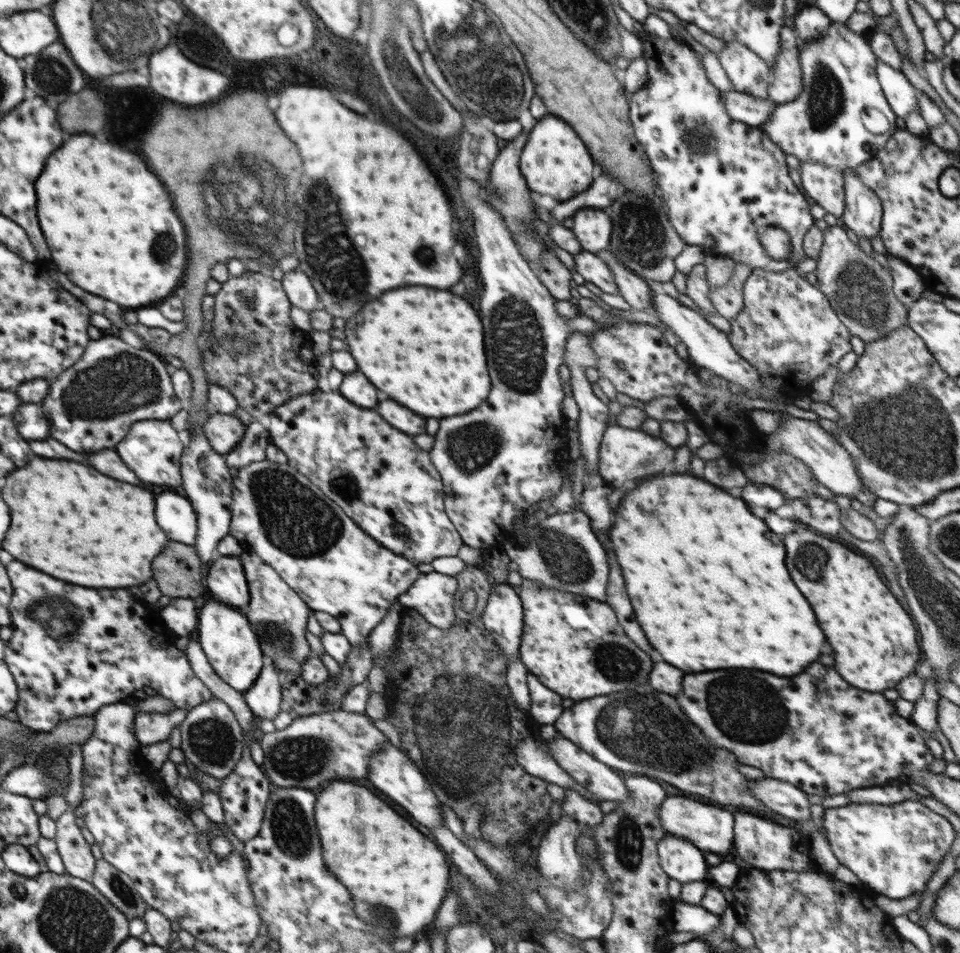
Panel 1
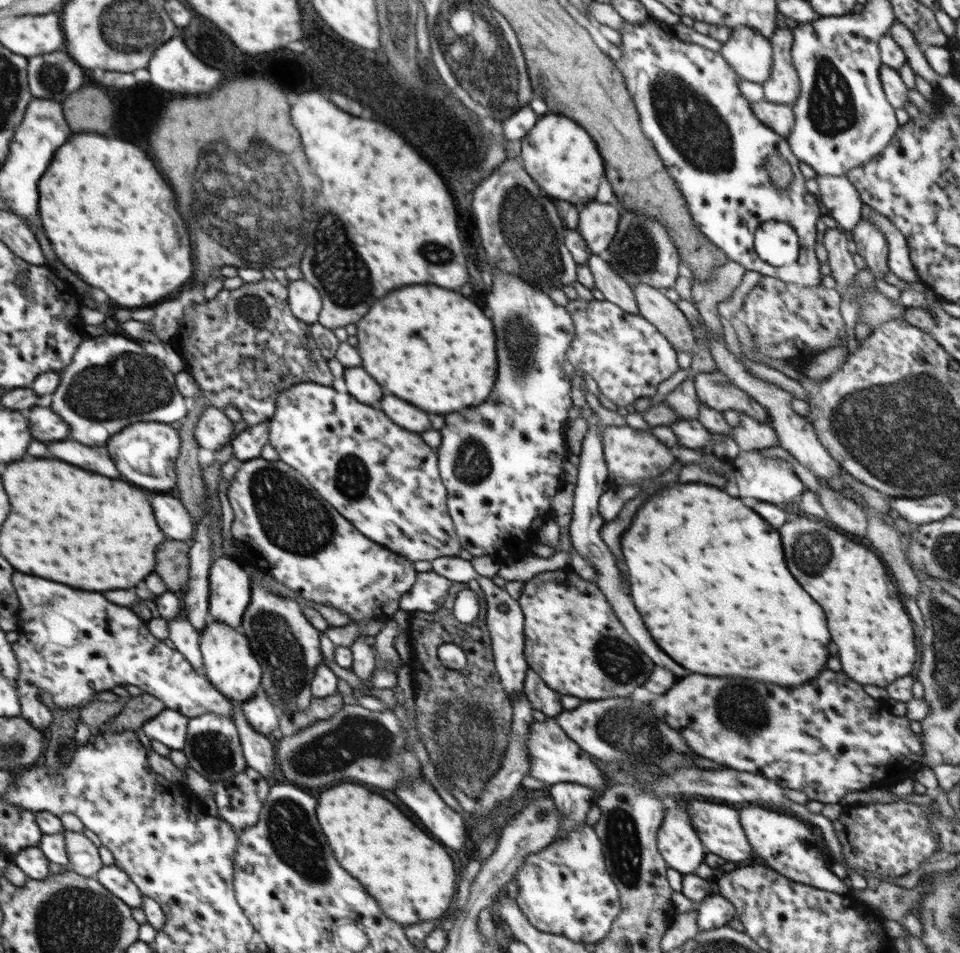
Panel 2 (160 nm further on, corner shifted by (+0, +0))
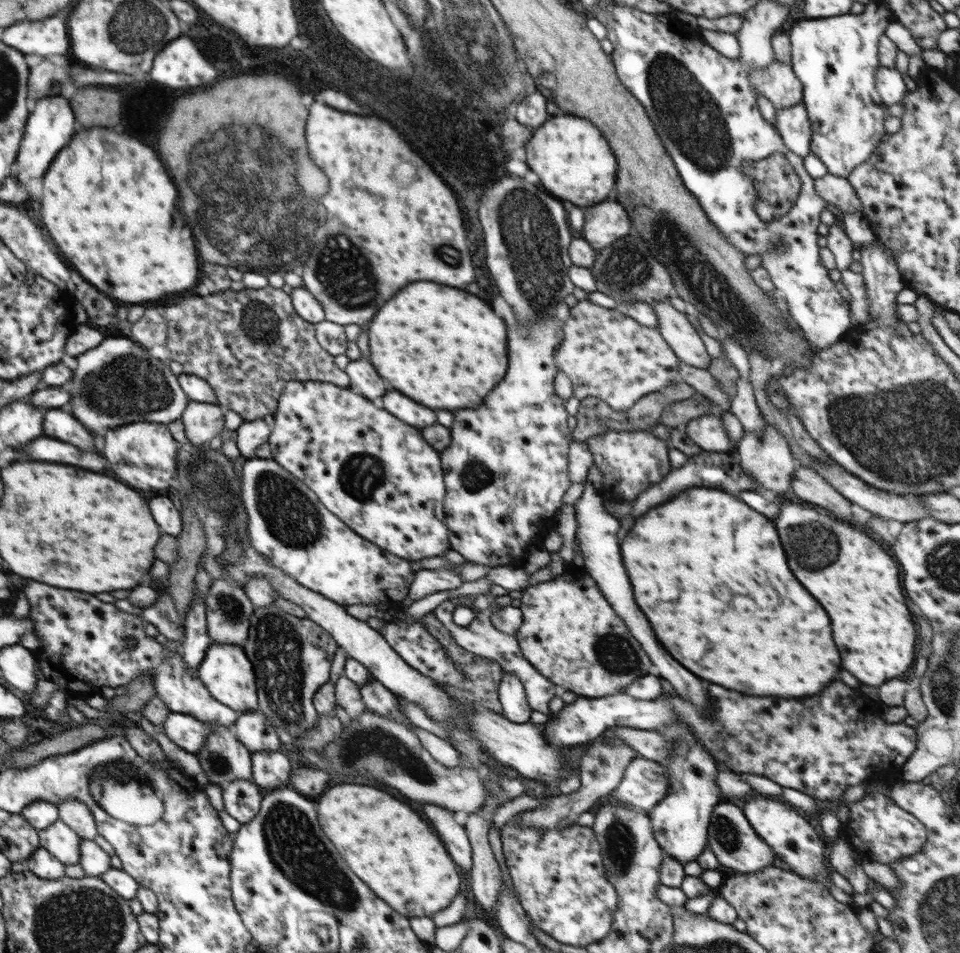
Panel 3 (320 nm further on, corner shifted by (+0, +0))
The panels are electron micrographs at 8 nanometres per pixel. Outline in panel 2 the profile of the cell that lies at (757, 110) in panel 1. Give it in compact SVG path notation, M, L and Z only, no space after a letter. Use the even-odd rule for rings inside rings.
M766 99L760 102L750 102L756 118L768 126L773 132L785 139L794 127L794 113L791 104L774 104Z

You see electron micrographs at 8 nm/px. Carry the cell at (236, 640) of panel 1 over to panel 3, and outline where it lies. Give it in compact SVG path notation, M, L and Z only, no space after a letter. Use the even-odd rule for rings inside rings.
M213 644L205 652L204 660L200 663L197 675L208 692L222 704L226 704L236 712L257 710L257 684L252 661L248 660L244 649L237 644Z

